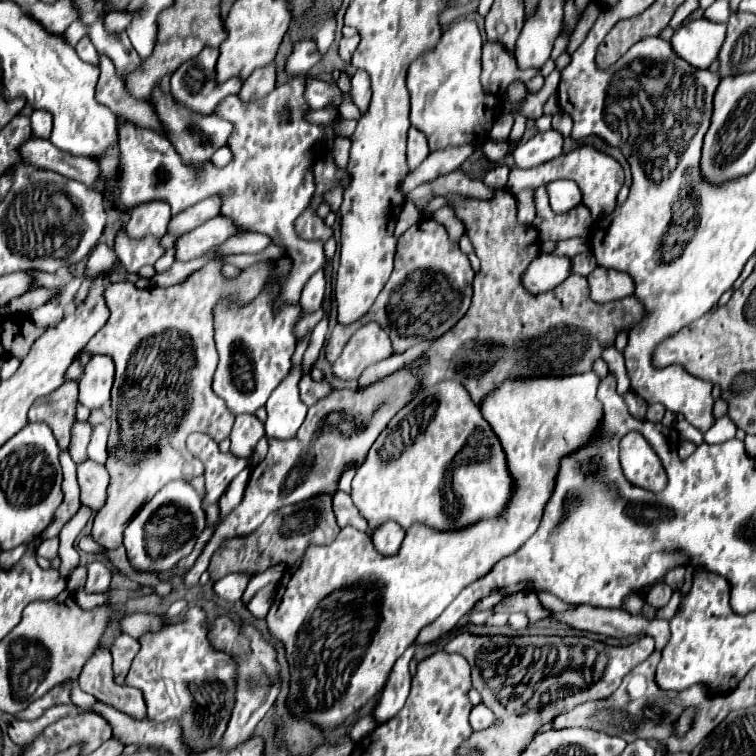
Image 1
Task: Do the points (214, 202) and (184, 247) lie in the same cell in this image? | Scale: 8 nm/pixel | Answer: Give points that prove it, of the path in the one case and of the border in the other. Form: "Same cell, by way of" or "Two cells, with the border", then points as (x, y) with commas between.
Two cells, with the border (180, 236), (196, 227), (200, 227), (203, 223), (218, 217), (220, 214)

